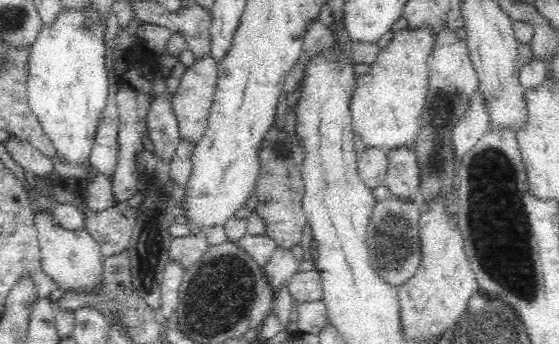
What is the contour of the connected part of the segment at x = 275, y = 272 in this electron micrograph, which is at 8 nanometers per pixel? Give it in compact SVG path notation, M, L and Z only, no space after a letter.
M277 246L262 271L266 282L270 285L273 295L277 296L278 291L287 287L288 279L298 272L299 262L291 250Z

